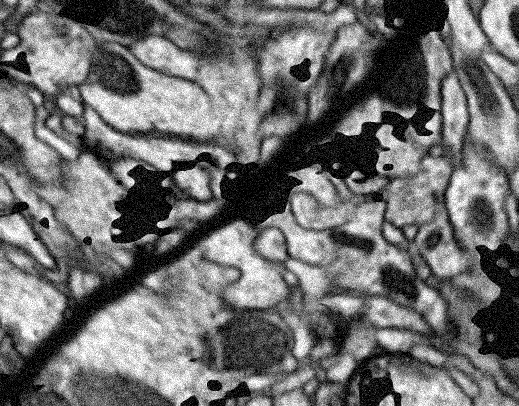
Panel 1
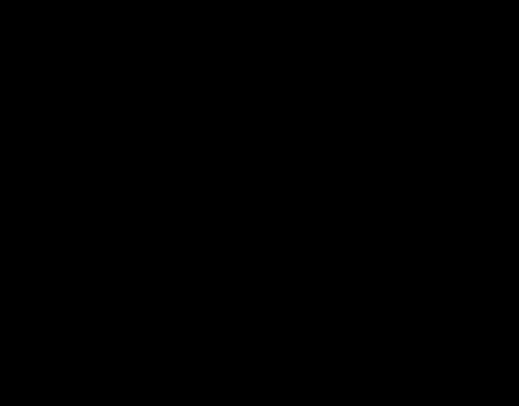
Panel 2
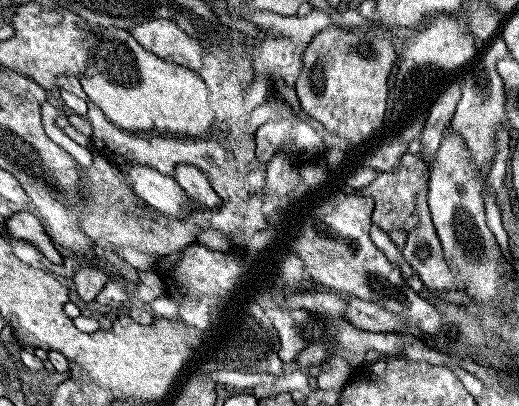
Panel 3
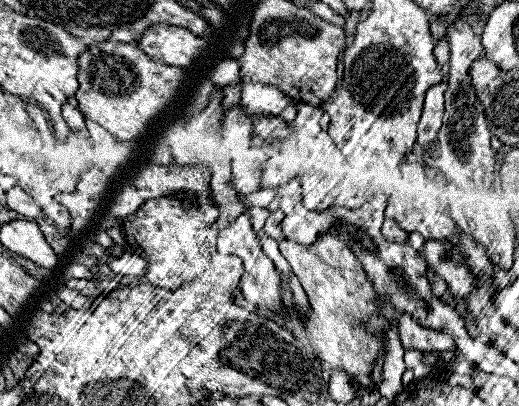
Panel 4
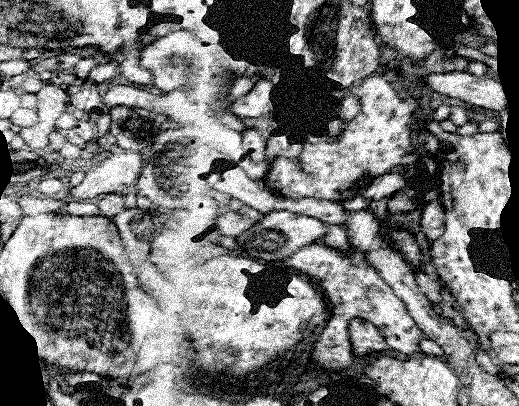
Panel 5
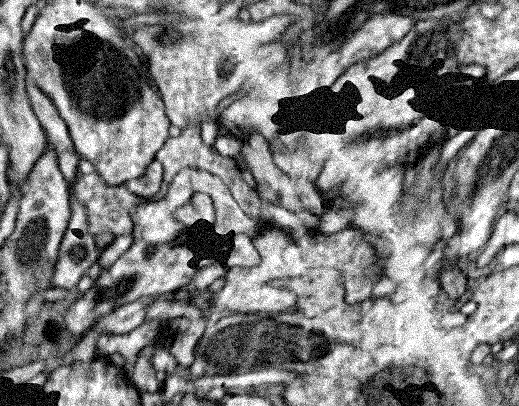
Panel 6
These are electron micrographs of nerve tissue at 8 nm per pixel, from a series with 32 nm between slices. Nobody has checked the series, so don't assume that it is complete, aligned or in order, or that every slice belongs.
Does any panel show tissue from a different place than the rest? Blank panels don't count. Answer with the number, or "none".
5

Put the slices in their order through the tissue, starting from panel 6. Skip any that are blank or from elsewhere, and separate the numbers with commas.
6, 3, 1, 4

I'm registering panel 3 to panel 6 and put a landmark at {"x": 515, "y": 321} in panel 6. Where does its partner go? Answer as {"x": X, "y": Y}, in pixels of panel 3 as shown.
{"x": 22, "y": 325}

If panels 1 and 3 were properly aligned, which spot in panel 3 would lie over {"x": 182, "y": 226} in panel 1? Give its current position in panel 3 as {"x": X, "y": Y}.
{"x": 205, "y": 239}

